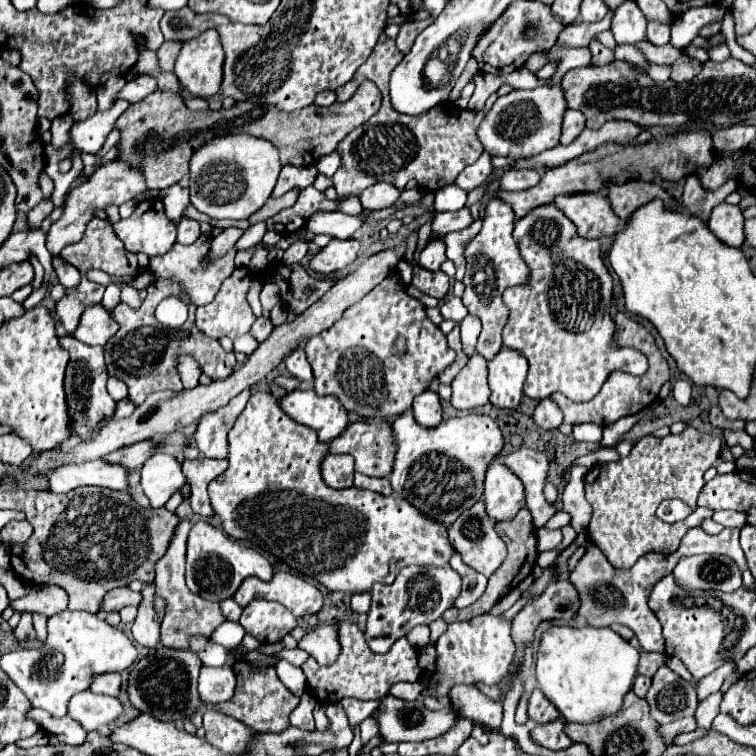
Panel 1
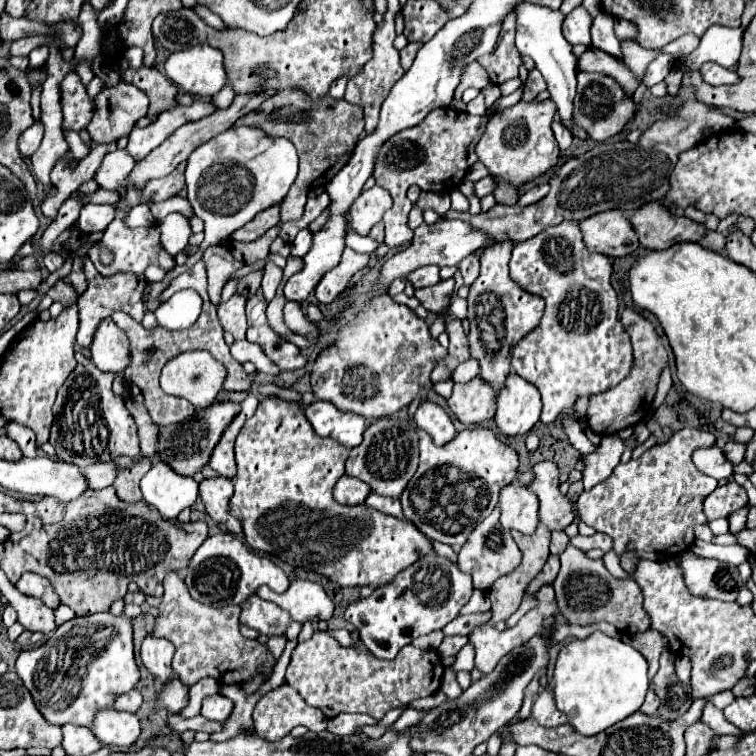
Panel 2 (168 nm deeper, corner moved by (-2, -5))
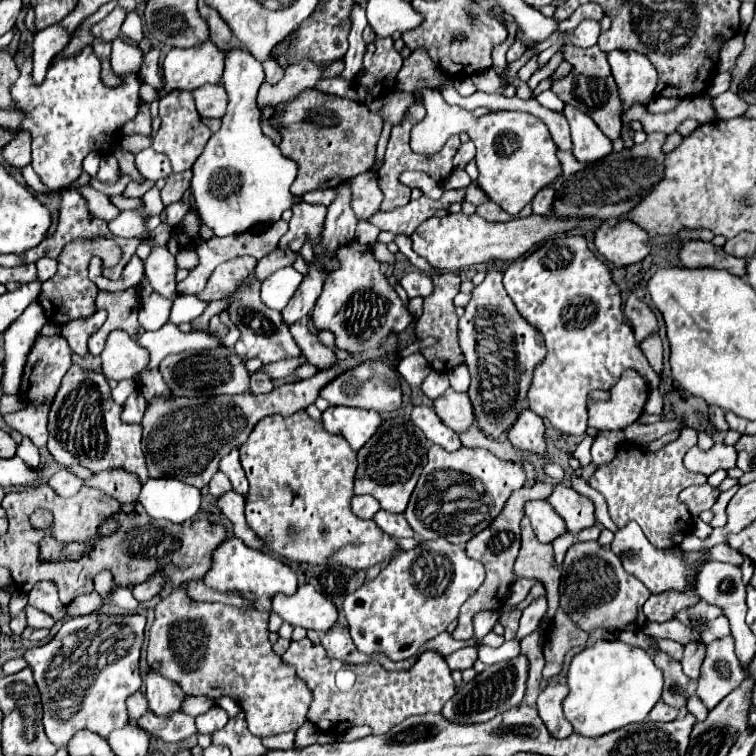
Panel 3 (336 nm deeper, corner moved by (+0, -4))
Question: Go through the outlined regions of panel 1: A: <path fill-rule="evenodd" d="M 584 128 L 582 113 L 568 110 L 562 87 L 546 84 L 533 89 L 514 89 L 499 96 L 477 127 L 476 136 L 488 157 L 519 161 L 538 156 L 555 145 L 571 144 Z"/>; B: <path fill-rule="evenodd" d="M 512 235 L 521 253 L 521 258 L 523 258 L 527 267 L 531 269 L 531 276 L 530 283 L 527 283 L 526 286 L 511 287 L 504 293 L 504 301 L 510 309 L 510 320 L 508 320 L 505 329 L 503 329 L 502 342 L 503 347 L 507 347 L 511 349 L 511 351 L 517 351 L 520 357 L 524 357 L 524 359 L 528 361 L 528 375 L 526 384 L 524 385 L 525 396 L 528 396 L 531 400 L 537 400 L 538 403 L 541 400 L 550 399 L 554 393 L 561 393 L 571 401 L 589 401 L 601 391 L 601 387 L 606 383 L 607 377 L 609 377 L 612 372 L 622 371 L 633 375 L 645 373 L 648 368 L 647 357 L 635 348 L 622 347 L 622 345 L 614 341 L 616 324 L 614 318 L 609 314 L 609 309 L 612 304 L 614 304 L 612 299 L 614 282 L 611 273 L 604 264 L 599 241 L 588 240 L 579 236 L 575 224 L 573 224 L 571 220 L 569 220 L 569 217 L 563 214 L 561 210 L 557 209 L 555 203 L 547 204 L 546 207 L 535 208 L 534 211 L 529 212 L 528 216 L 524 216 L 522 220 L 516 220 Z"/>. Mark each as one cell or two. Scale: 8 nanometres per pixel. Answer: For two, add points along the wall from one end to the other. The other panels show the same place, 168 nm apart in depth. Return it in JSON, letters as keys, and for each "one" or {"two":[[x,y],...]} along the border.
{"A":{"two":[[567,110],[562,114],[558,137],[560,143]]},"B":"one"}

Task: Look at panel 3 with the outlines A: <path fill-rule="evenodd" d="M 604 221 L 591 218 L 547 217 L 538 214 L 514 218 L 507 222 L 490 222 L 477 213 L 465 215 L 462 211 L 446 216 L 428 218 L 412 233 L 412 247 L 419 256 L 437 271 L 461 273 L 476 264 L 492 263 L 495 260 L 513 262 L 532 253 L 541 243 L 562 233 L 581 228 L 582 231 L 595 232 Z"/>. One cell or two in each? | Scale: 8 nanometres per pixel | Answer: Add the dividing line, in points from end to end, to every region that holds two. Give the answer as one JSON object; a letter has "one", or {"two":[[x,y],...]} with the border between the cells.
{"A":"one"}

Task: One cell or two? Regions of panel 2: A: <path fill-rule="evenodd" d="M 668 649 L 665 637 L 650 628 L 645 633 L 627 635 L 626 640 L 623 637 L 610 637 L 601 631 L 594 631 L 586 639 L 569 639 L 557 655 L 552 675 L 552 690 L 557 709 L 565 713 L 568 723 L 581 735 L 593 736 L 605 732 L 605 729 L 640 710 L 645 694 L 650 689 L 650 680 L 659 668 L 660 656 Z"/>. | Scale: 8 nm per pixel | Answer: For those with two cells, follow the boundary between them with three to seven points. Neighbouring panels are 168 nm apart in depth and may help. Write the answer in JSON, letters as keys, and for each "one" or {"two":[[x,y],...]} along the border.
{"A":{"two":[[626,639],[647,662],[647,677],[649,680]]}}

